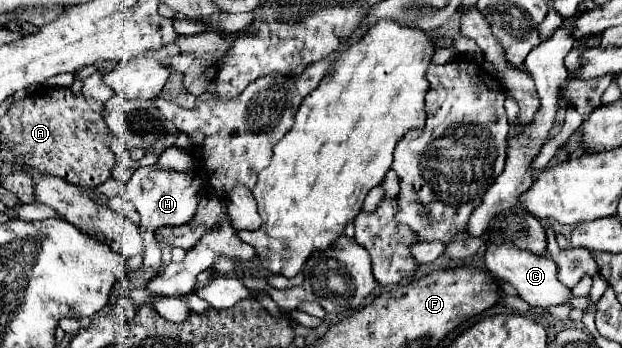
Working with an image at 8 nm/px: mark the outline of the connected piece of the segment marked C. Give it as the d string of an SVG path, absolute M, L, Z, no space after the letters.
M490 244L486 248L486 268L494 278L512 284L518 290L518 296L530 306L546 308L546 306L556 306L556 304L568 304L572 300L572 290L558 280L558 268L554 260L548 256L536 256L512 244L502 244L502 246Z

